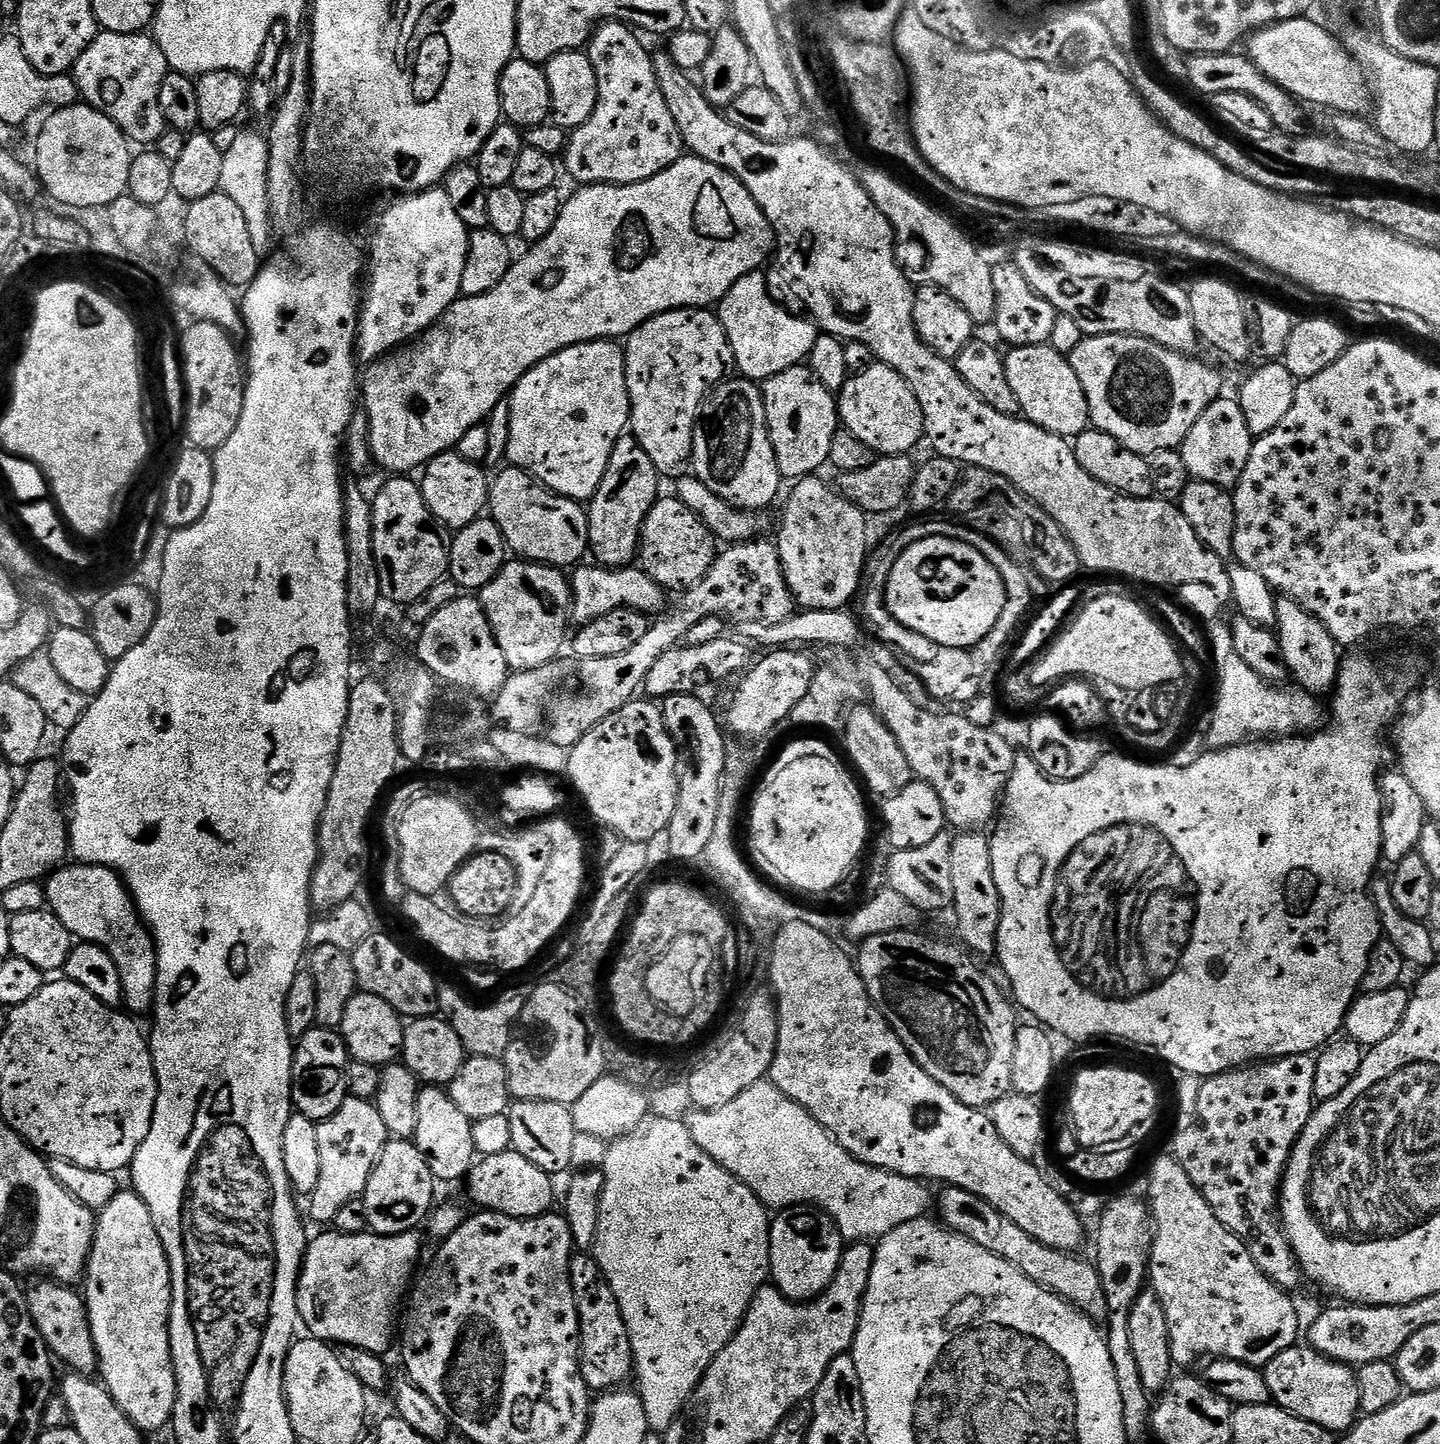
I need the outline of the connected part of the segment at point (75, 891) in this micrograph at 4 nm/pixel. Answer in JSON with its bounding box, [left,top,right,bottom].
[47,866,156,1013]

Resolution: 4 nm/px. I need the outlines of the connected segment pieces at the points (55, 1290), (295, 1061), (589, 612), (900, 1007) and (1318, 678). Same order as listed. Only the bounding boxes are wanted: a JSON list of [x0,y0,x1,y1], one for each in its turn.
[[26,1282,98,1378],[292,1028,350,1123],[570,562,666,626],[854,930,1017,1109],[1274,598,1342,698]]

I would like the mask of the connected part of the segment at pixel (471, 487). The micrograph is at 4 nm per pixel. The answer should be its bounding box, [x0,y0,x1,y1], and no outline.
[418,452,490,530]

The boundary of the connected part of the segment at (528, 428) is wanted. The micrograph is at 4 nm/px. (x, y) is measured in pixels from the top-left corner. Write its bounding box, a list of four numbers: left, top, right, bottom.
[507,340,632,502]

